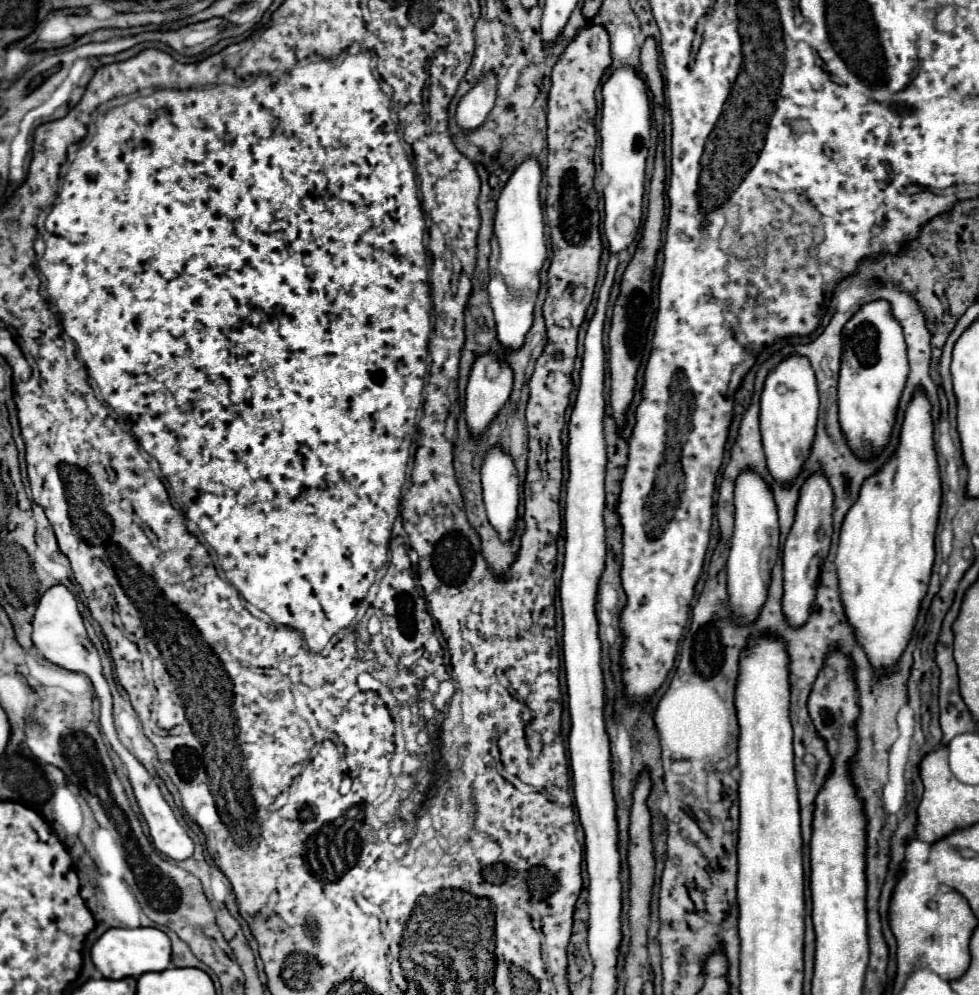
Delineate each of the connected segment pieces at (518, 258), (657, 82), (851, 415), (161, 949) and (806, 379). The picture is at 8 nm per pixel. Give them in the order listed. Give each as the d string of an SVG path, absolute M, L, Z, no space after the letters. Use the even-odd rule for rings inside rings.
M535 156L525 158L507 180L497 200L495 230L489 256L489 304L495 312L497 338L503 346L517 350L533 322L533 306L539 292L539 270L547 258L545 224L539 198L541 164Z
M651 36L641 48L641 72L645 74L649 86L663 86L663 76L659 70L659 50Z
M873 300L863 304L843 328L843 356L841 356L841 372L839 372L839 422L851 450L859 458L871 458L889 440L895 422L897 402L905 386L907 372L909 372L907 344L905 344L903 328L891 312L891 304L887 300Z
M111 928L93 944L91 960L105 978L139 978L145 972L161 972L169 966L171 940L159 928Z
M789 354L767 374L761 392L759 418L763 448L767 456L767 468L777 482L787 484L789 480L793 480L797 476L797 470L801 470L805 458L809 456L817 424L817 410L819 410L817 382L809 358L801 354Z

